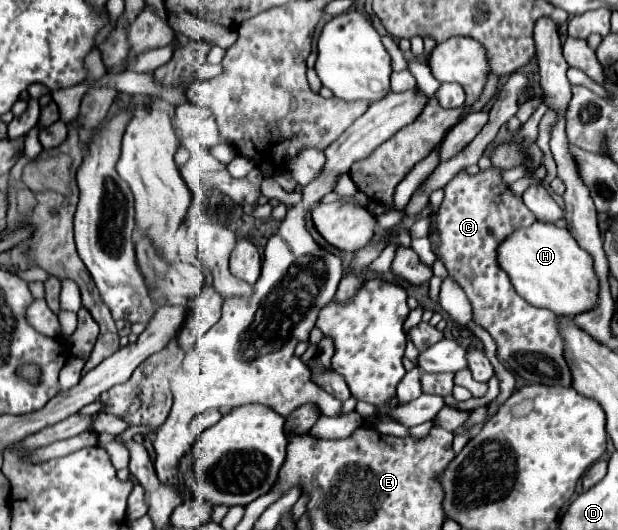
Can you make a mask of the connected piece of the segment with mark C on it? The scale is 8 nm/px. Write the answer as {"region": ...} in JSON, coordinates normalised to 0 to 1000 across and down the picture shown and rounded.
{"region":[[[799,315],[785,323],[778,321],[765,332],[756,328],[752,321],[743,325],[720,351],[720,374],[714,381],[714,392],[710,392],[707,408],[697,408],[697,415],[707,415],[707,426],[710,426],[710,445],[714,445],[710,483],[727,513],[727,525],[733,525],[752,547],[752,555],[765,577],[765,589],[769,589],[765,592],[769,608],[775,615],[782,615],[804,645],[807,679],[859,725],[905,725],[905,728],[924,732],[927,713],[924,713],[921,687],[911,672],[914,642],[901,623],[901,608],[898,608],[901,592],[892,585],[866,581],[866,577],[853,574],[853,566],[846,566],[833,551],[820,513],[814,513],[814,506],[804,502],[807,460],[814,453],[820,453],[820,445],[827,445],[827,438],[846,430],[846,426],[859,426],[866,419],[866,408],[850,392],[846,377],[830,370],[830,362],[812,343],[811,319]]]}

